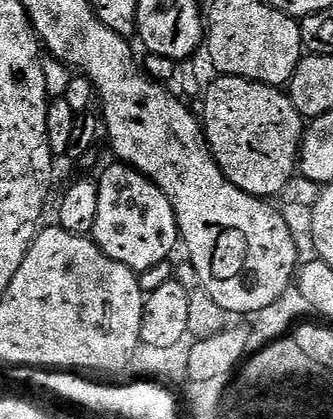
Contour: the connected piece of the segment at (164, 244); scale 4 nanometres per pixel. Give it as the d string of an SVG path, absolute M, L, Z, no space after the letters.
M113 162L113 167L98 175L98 217L90 236L114 261L126 265L137 273L159 263L169 262L172 250L181 242L176 214L162 189L151 183L142 173L123 163Z

